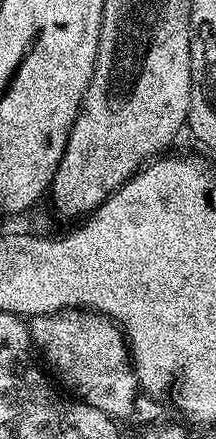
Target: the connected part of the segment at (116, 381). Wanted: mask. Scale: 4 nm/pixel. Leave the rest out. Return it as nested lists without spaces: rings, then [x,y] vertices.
[[[66,308],[47,316],[35,316],[29,326],[33,347],[46,355],[47,362],[54,367],[53,375],[58,375],[77,399],[115,418],[133,410],[134,399],[140,396],[138,375],[130,363],[126,338],[114,321],[98,312]]]

